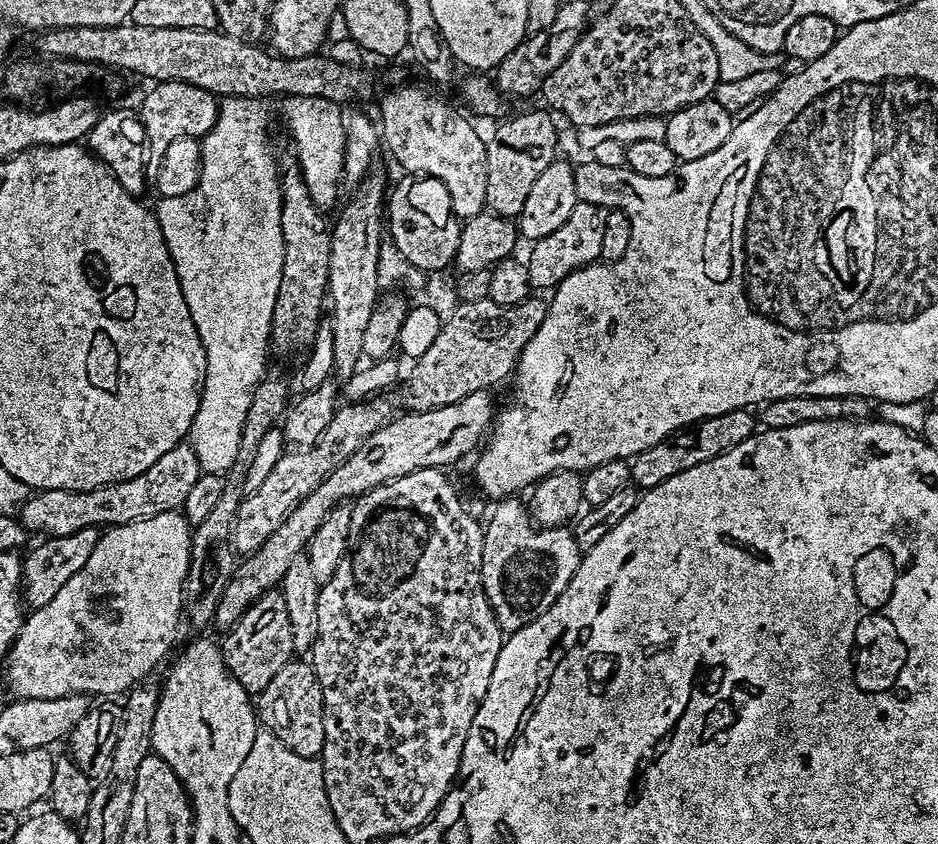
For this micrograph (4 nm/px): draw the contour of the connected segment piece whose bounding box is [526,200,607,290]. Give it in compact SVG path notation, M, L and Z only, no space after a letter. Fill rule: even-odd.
M585 200L579 201L574 210L570 210L570 218L554 230L554 234L546 234L546 238L535 241L531 245L532 253L526 256L528 273L533 289L555 289L569 274L580 268L587 268L589 264L597 263L601 259L602 234L606 229L607 211Z

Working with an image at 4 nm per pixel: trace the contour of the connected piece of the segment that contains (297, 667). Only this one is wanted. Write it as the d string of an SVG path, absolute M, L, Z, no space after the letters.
M293 658L286 666L282 666L282 670L274 674L270 686L266 686L266 690L255 697L254 708L259 723L272 732L274 738L286 746L286 750L294 750L294 754L302 758L319 757L326 738L324 703L320 684L316 681L316 671L307 659Z

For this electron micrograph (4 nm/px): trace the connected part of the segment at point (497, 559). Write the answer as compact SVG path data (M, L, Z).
M504 498L492 512L484 528L482 546L482 586L501 633L522 630L538 618L570 586L570 578L580 565L582 550L568 526L542 528L532 523L528 509L516 498Z

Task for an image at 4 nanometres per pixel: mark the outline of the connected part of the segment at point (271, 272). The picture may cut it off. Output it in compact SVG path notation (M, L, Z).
M226 96L219 101L216 110L216 121L210 131L202 138L200 146L200 181L196 188L190 190L185 196L165 196L154 208L156 221L160 223L160 229L164 235L164 241L168 247L168 253L176 267L176 273L182 286L184 304L190 310L190 318L194 318L194 326L202 338L204 347L204 361L206 362L206 374L202 378L202 391L198 414L192 423L191 446L196 451L196 457L200 463L201 473L218 472L227 473L234 466L234 458L238 458L238 442L242 438L242 428L246 422L246 412L250 410L250 402L254 390L260 385L260 381L266 375L264 363L270 353L270 337L272 334L272 315L274 314L274 298L278 298L278 282L282 278L282 262L284 261L284 239L282 238L282 202L280 201L280 176L278 168L276 172L276 160L268 149L268 112L263 108L259 99L250 96Z

